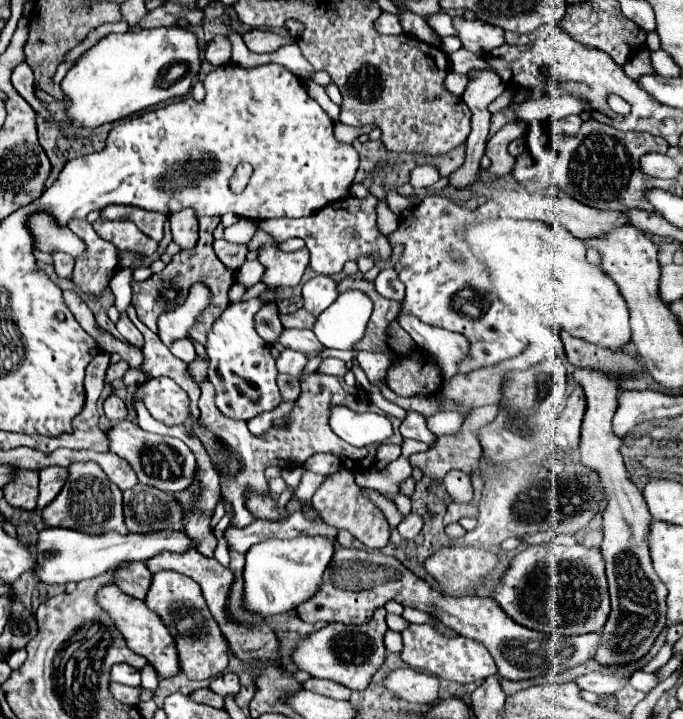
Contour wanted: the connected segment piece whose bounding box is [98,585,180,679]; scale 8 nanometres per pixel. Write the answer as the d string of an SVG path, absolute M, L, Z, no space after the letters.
M106 585L106 587L102 587L98 591L98 603L112 617L114 625L118 627L118 631L124 635L128 649L132 649L134 653L146 657L146 661L158 673L158 679L168 679L168 677L174 677L174 675L180 673L180 661L178 661L178 653L176 653L176 643L172 641L172 635L168 633L168 629L160 621L160 617L156 613L152 613L144 605L144 601L128 597L116 585Z

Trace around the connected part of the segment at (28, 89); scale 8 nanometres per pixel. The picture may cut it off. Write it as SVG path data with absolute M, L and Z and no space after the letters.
M20 63L14 69L14 73L12 73L12 85L30 103L30 107L36 111L38 117L42 117L46 123L52 121L48 109L44 109L42 103L40 103L40 99L34 95L34 73L32 73L32 69L26 63Z

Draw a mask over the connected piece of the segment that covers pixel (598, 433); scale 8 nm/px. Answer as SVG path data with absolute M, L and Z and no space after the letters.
M576 369L574 379L582 385L588 407L582 421L580 435L580 461L600 473L600 483L608 499L604 511L604 543L602 555L606 561L606 577L610 585L612 611L600 633L600 645L596 649L594 661L600 665L628 665L640 661L654 645L660 631L666 627L666 585L660 581L652 567L648 549L648 525L652 525L652 515L646 507L642 493L628 479L618 447L622 439L612 431L612 417L618 407L618 381L594 369Z

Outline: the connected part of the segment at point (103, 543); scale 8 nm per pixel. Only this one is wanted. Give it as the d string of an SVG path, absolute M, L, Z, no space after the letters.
M45 528L38 532L35 550L37 561L40 561L40 569L38 569L38 577L44 583L50 585L66 585L70 581L84 581L84 579L92 579L100 573L104 573L106 569L118 565L120 561L146 561L162 551L172 551L172 553L184 553L188 549L196 549L196 541L190 539L184 531L156 531L156 533L130 533L130 535L118 535L118 533L104 533L98 537L88 537L84 533L62 528Z

